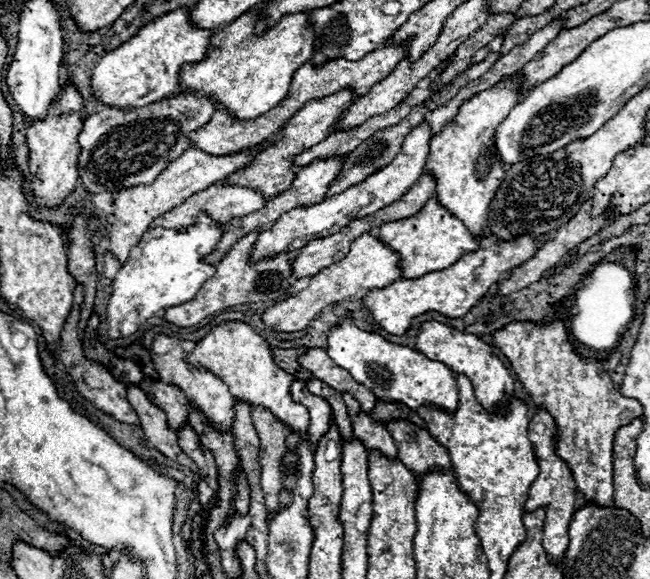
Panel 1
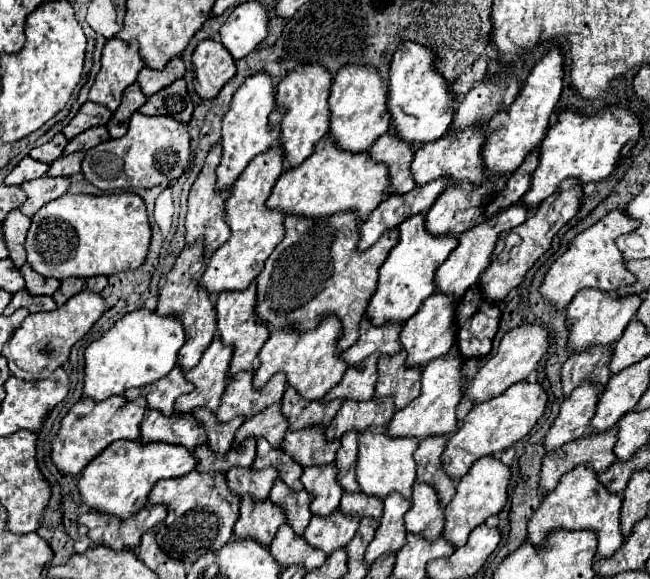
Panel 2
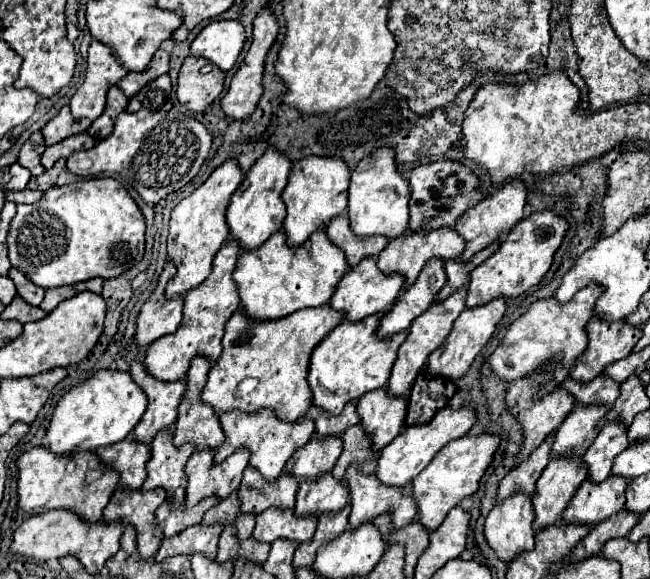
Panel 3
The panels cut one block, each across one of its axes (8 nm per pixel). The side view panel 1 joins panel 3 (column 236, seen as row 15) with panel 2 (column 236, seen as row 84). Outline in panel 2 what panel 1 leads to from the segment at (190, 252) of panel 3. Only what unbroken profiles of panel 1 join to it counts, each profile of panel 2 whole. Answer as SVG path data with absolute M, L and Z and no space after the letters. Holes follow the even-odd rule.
M256 72L254 76L246 78L246 82L236 90L230 110L224 116L222 122L222 160L218 164L218 188L228 188L236 182L236 178L242 174L242 170L250 164L250 160L256 154L262 154L276 142L276 134L268 130L268 116L276 110L276 90L272 86L272 78L264 72Z

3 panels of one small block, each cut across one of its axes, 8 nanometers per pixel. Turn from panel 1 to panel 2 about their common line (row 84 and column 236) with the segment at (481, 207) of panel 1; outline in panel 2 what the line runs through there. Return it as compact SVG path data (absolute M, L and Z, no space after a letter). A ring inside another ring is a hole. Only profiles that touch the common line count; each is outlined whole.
M190 472L186 476L160 480L150 492L152 504L166 504L168 516L156 530L156 540L160 548L176 560L196 562L208 550L220 550L228 538L234 534L234 524L238 520L240 498L228 490L226 474L200 474Z

